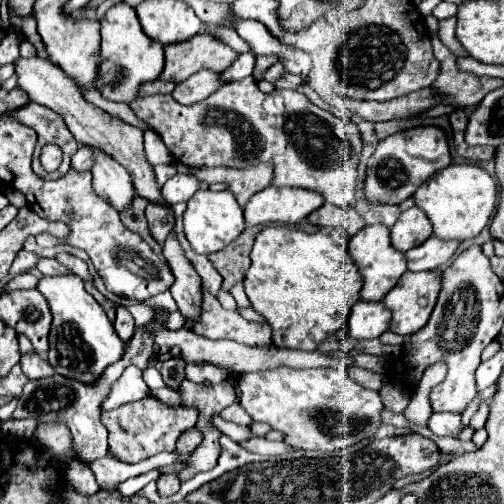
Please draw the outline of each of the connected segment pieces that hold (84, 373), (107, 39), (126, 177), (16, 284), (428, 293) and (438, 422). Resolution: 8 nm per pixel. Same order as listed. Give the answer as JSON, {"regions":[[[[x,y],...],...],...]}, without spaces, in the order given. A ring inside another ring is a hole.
{"regions":[[[[76,274],[46,276],[40,280],[38,290],[46,296],[54,316],[50,328],[50,350],[48,350],[50,366],[64,378],[72,378],[82,384],[94,384],[110,364],[118,362],[124,356],[128,342],[118,338],[106,312],[84,290],[84,284]]],[[[126,2],[114,4],[100,22],[102,22],[100,54],[106,60],[104,60],[104,64],[100,64],[98,90],[106,100],[130,104],[132,100],[136,100],[140,84],[156,80],[160,76],[160,72],[164,68],[164,46],[150,40],[142,32],[136,10],[132,6],[128,6]]],[[[94,148],[94,152],[98,152],[98,164],[94,164],[90,172],[96,194],[112,204],[118,212],[128,210],[136,198],[130,174],[120,164],[114,164],[110,156],[102,154],[102,150]]],[[[20,274],[6,286],[6,292],[14,288],[36,288],[36,284],[38,284],[38,278],[34,274]]],[[[438,270],[406,272],[384,298],[384,304],[392,310],[390,330],[404,336],[418,332],[436,306],[440,282]]],[[[434,412],[428,420],[428,428],[432,430],[432,434],[436,436],[450,436],[450,438],[456,438],[458,432],[460,432],[460,416],[454,416],[450,412],[444,412],[444,414],[438,414]]]]}

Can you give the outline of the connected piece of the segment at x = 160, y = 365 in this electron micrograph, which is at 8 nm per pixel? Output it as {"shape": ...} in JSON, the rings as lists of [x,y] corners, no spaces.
{"shape":[[[168,358],[168,360],[164,360],[164,362],[158,360],[158,362],[156,362],[156,368],[160,370],[166,386],[170,386],[170,388],[180,386],[180,384],[184,382],[184,378],[186,378],[186,372],[184,372],[186,362],[184,362],[182,358]]]}

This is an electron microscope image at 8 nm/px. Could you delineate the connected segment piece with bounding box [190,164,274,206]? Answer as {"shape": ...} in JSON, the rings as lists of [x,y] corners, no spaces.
{"shape":[[[256,164],[256,166],[244,168],[244,170],[204,168],[202,166],[202,168],[190,168],[190,172],[200,182],[206,182],[206,184],[214,184],[214,182],[228,184],[228,188],[236,196],[238,204],[244,206],[250,200],[250,196],[254,196],[256,192],[260,192],[272,184],[274,166],[272,164]]]}

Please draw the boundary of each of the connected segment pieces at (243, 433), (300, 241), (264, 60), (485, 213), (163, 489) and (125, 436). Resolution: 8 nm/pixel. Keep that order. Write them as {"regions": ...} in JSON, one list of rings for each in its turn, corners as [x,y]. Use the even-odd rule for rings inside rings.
{"regions":[[[[218,414],[212,416],[212,424],[214,424],[222,434],[230,436],[230,438],[236,440],[236,442],[252,438],[252,436],[250,436],[250,430],[248,430],[246,426],[238,426],[238,424],[234,424],[234,422],[228,422],[228,420],[224,420],[224,418],[218,416]]],[[[266,226],[258,232],[254,248],[250,252],[250,268],[244,280],[244,292],[250,300],[250,306],[264,316],[272,326],[274,346],[286,346],[296,350],[318,350],[338,330],[348,328],[350,308],[360,300],[362,276],[348,254],[348,236],[336,228],[320,228],[314,234],[300,230],[290,230],[284,226]]],[[[256,56],[256,66],[254,66],[254,72],[252,72],[252,76],[254,76],[254,80],[262,80],[262,76],[264,76],[264,72],[272,66],[272,64],[276,64],[278,62],[278,58],[276,56]]],[[[450,164],[436,172],[418,192],[414,194],[416,206],[422,208],[432,220],[434,234],[442,240],[466,240],[474,238],[488,224],[496,208],[496,182],[494,178],[476,164]]],[[[160,474],[156,484],[158,484],[160,496],[172,496],[180,488],[180,478],[178,474]]],[[[154,396],[124,404],[110,412],[102,412],[102,424],[108,428],[108,438],[110,438],[108,442],[110,452],[118,456],[122,462],[142,462],[144,458],[156,456],[158,452],[174,452],[174,444],[178,436],[186,428],[194,428],[196,422],[198,422],[196,408],[188,408],[188,406],[168,408]]]]}

